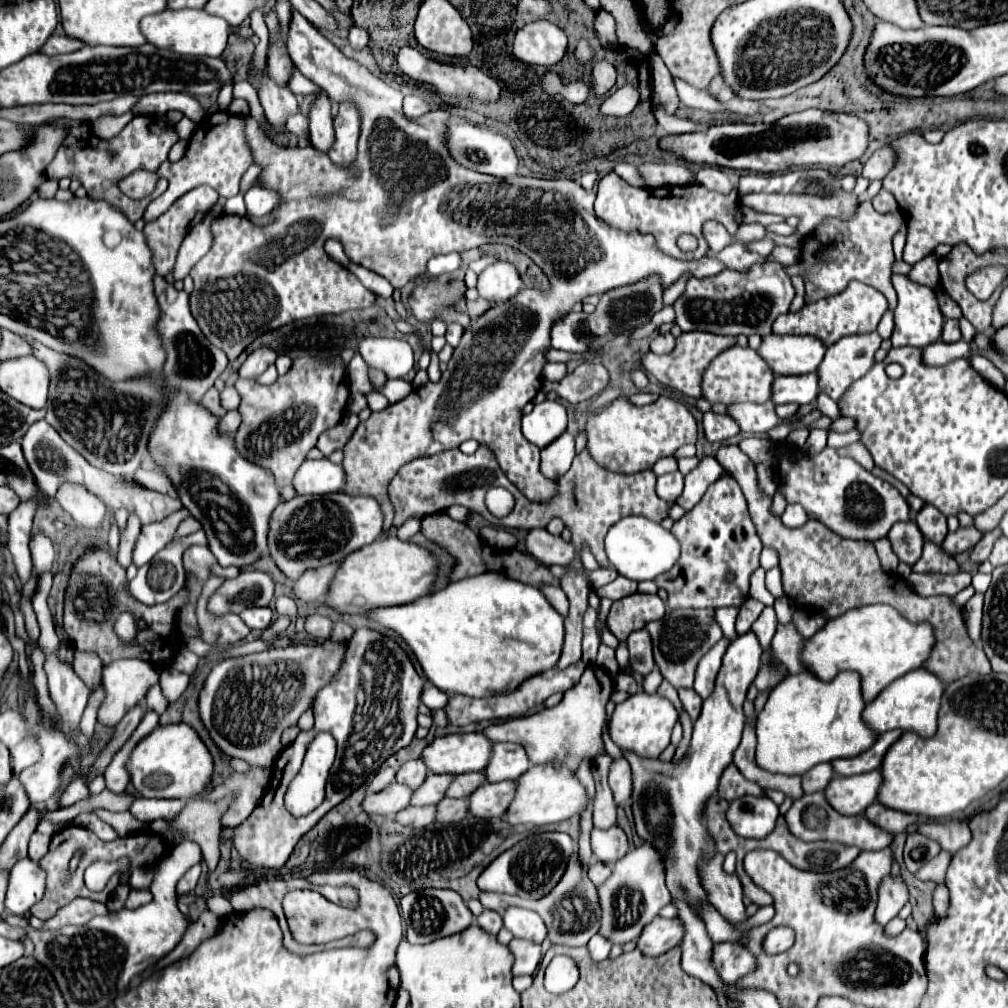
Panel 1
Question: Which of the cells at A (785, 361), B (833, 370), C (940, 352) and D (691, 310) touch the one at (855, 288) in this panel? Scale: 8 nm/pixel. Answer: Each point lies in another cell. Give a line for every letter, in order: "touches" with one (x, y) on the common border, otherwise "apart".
A: touches (802, 334)
B: touches (851, 335)
C: apart
D: touches (776, 318)

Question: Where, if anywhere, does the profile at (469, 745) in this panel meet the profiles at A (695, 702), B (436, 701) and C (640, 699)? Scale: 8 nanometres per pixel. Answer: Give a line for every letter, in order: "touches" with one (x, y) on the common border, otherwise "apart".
A: apart
B: apart
C: apart

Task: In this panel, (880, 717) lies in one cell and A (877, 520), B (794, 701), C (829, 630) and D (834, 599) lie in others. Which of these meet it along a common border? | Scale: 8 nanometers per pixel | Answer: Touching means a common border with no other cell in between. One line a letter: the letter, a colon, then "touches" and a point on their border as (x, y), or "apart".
A: apart
B: touches (868, 722)
C: touches (893, 681)
D: touches (935, 674)

